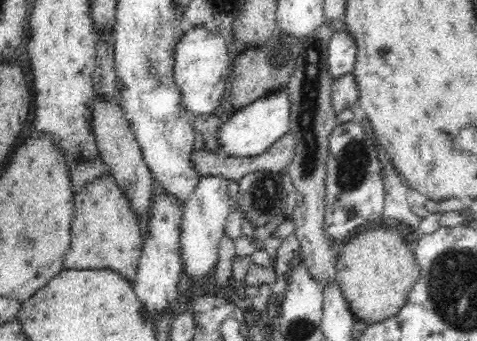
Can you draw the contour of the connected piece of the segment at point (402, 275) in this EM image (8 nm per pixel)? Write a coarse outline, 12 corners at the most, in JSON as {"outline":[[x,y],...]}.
{"outline":[[381,223],[344,242],[335,279],[355,319],[400,311],[421,275]]}

